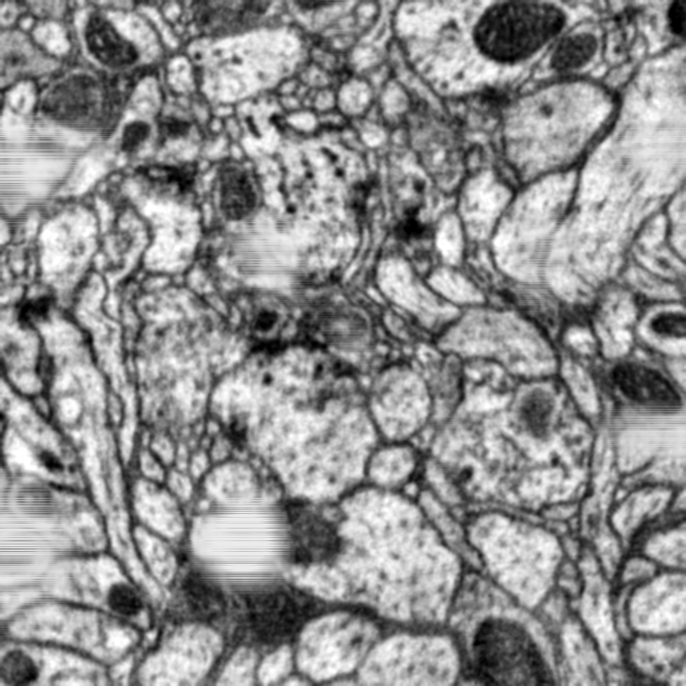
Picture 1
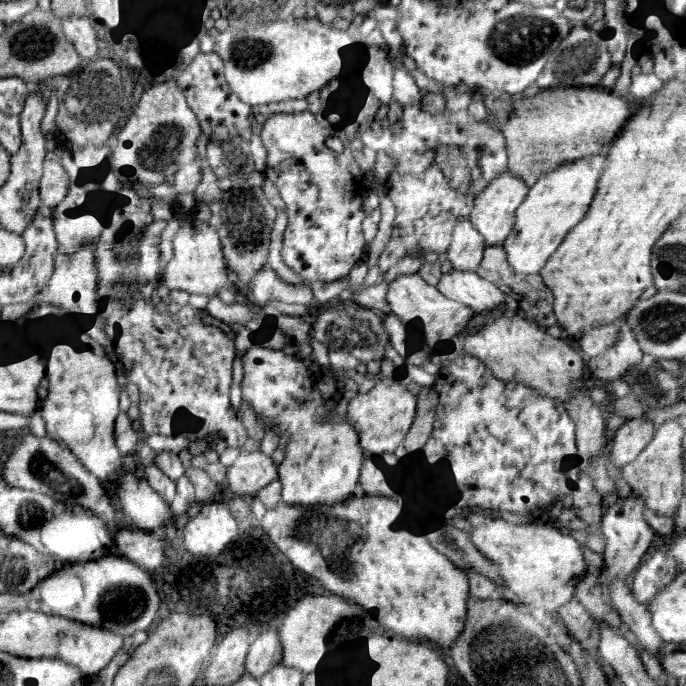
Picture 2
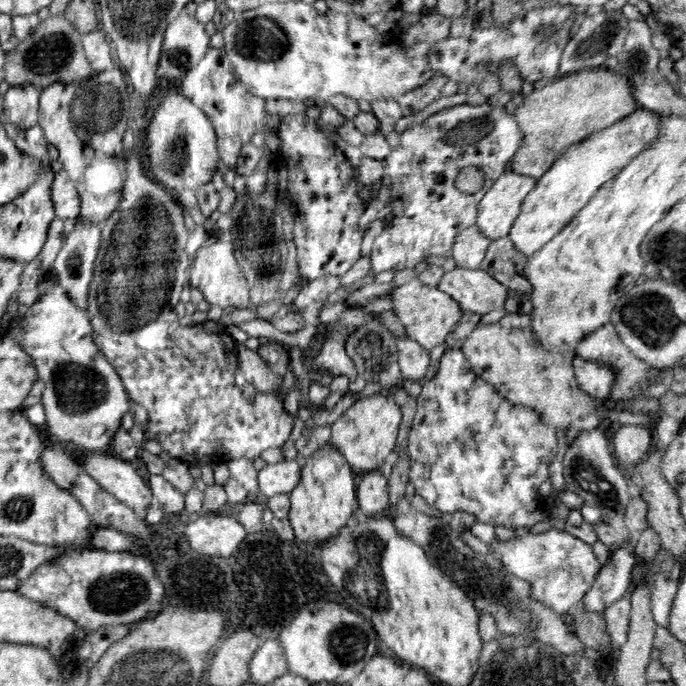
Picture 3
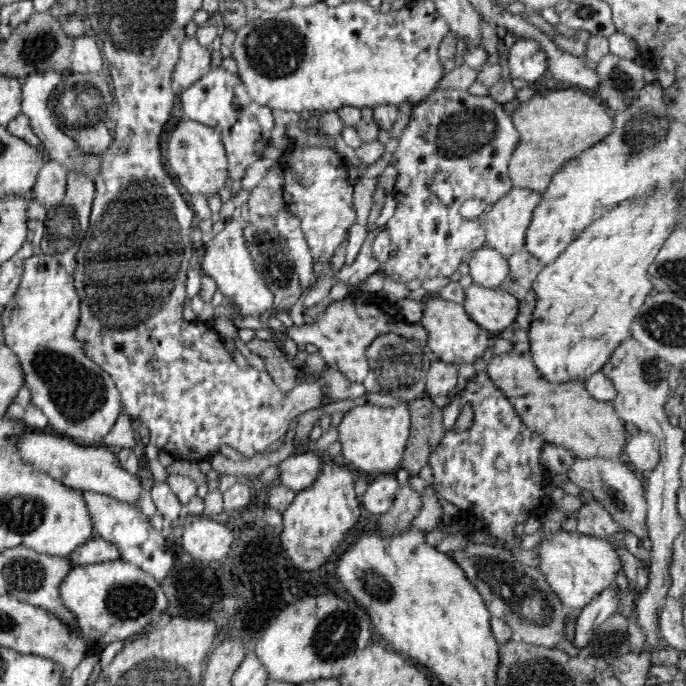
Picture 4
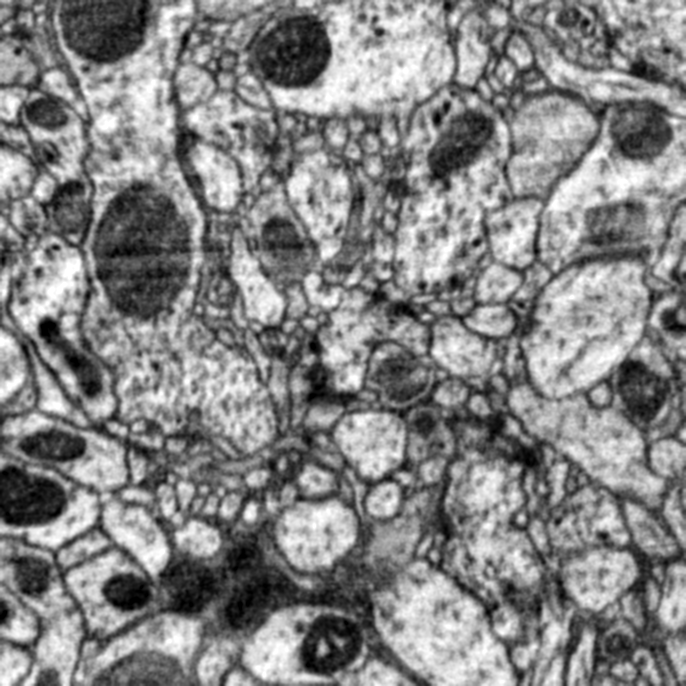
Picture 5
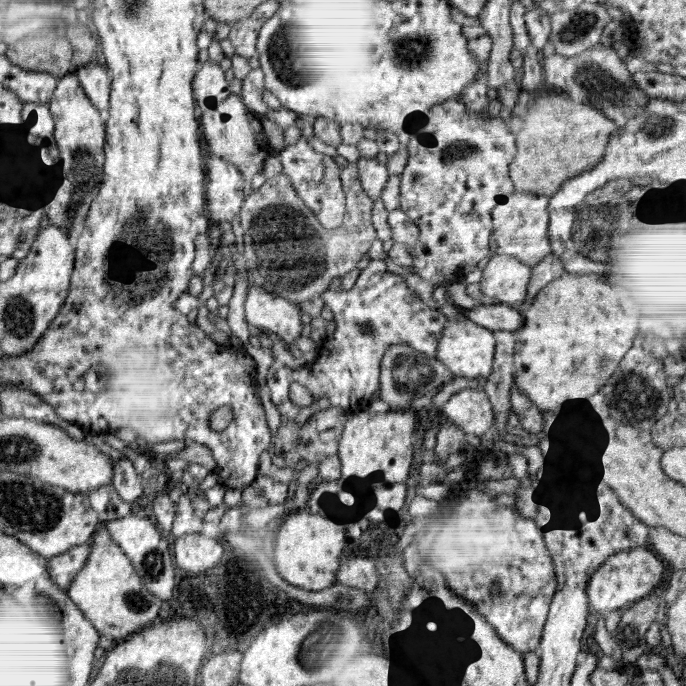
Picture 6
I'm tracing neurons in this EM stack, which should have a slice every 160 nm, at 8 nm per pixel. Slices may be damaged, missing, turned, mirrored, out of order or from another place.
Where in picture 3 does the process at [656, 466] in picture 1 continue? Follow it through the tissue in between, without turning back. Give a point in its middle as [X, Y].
[664, 515]

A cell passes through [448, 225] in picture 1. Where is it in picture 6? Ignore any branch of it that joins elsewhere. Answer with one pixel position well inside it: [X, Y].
[505, 279]

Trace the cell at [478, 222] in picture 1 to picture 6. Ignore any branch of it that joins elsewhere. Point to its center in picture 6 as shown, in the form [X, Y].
[520, 222]

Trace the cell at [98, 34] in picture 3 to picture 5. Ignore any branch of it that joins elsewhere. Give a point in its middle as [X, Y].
[55, 83]

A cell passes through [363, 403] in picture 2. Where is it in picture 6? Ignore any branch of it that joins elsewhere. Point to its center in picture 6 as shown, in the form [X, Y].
[375, 450]

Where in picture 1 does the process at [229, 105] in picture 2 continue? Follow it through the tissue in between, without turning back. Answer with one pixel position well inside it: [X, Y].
[180, 73]

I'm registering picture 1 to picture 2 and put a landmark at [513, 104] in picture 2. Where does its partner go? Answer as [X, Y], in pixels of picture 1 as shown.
[512, 101]

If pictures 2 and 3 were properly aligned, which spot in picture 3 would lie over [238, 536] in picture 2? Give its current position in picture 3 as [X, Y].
[246, 538]

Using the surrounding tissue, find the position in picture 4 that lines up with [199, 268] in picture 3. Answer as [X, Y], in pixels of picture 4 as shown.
[194, 260]

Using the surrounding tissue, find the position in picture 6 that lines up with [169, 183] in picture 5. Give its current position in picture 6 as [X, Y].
[170, 179]

